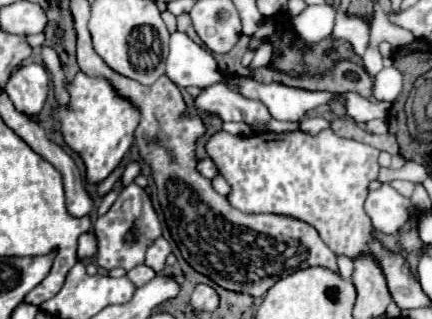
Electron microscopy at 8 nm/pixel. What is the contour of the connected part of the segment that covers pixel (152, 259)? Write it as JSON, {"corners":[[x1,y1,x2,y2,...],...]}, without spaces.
{"corners":[[159,238,159,240,155,240,153,246,147,248,145,264,147,264,149,268,153,268,157,274,161,274,163,268,165,268,165,260,167,260,169,254,171,254,171,246,169,246,169,242,167,242,165,238]]}

